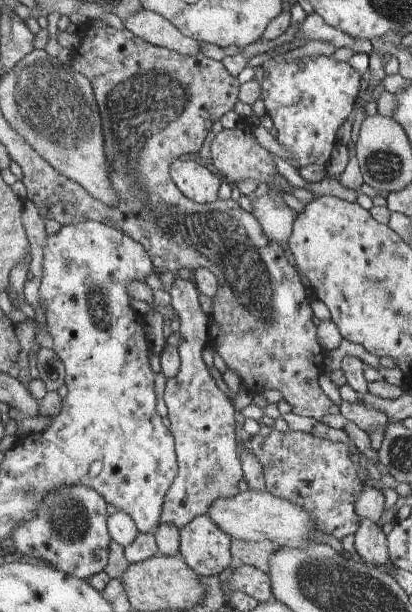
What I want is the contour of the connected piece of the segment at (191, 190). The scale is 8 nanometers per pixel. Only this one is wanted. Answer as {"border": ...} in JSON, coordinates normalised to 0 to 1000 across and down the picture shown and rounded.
{"border":[[[432,260],[415,275],[425,302],[434,304],[447,317],[485,333],[519,330],[532,312],[532,289],[517,286],[498,266],[478,266],[468,260]]]}

